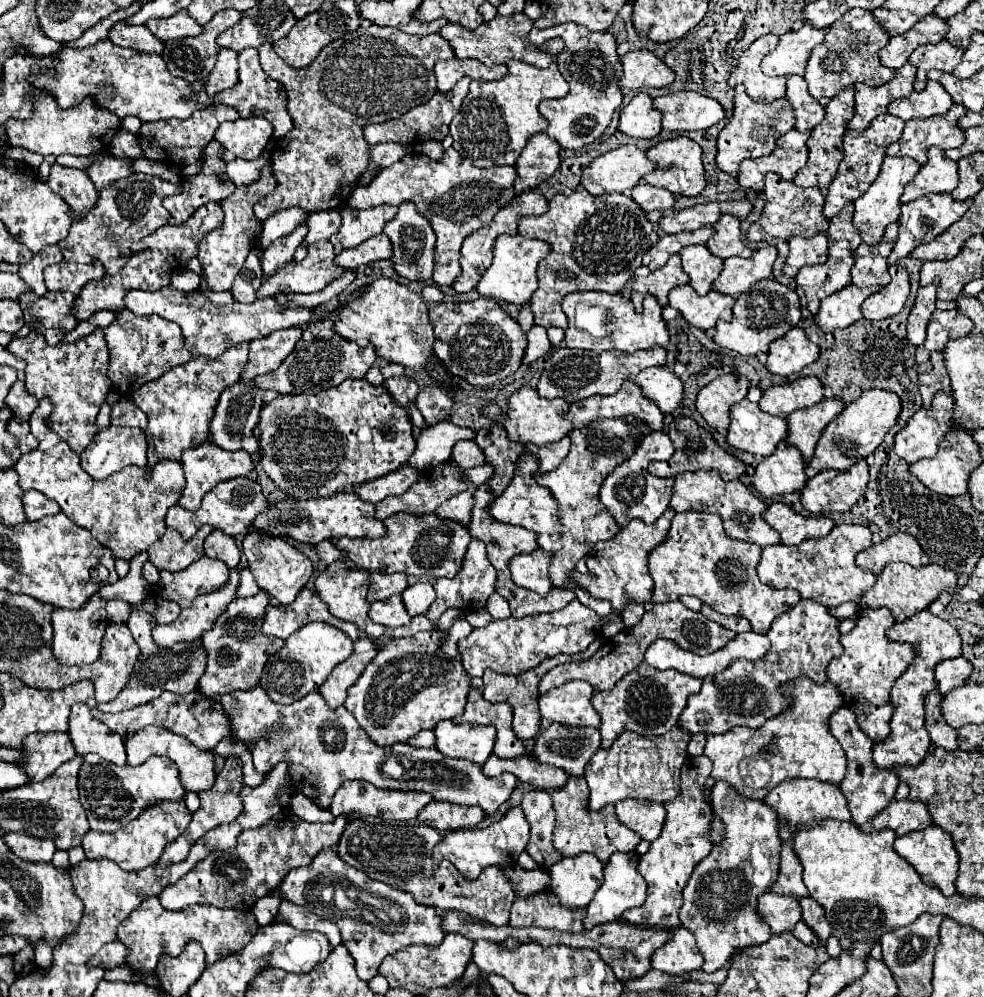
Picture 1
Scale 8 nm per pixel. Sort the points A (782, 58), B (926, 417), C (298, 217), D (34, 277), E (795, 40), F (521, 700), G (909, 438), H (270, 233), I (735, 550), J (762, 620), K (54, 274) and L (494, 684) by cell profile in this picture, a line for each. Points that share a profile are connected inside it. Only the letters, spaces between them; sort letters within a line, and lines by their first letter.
A E
B G
C H
D
F L
I J
K

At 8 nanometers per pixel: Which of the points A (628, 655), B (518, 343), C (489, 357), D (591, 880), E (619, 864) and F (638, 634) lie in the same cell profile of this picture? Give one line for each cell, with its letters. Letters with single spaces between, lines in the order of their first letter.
A F
B C
D
E

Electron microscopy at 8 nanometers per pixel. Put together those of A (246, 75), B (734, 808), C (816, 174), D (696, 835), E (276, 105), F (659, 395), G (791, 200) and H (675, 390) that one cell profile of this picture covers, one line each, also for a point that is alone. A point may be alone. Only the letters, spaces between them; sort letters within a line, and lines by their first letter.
A E
B
C
D
F H
G

